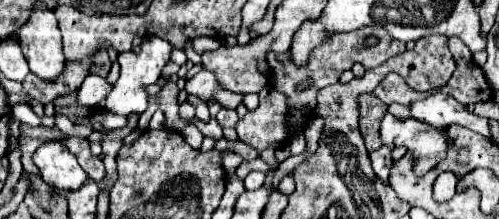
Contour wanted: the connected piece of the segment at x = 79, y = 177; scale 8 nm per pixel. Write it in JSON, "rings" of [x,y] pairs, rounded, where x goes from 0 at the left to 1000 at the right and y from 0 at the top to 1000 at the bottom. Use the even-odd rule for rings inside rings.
{"rings":[[[120,648],[84,658],[68,703],[68,749],[80,776],[84,822],[120,877],[148,877],[176,831],[152,712]]]}

